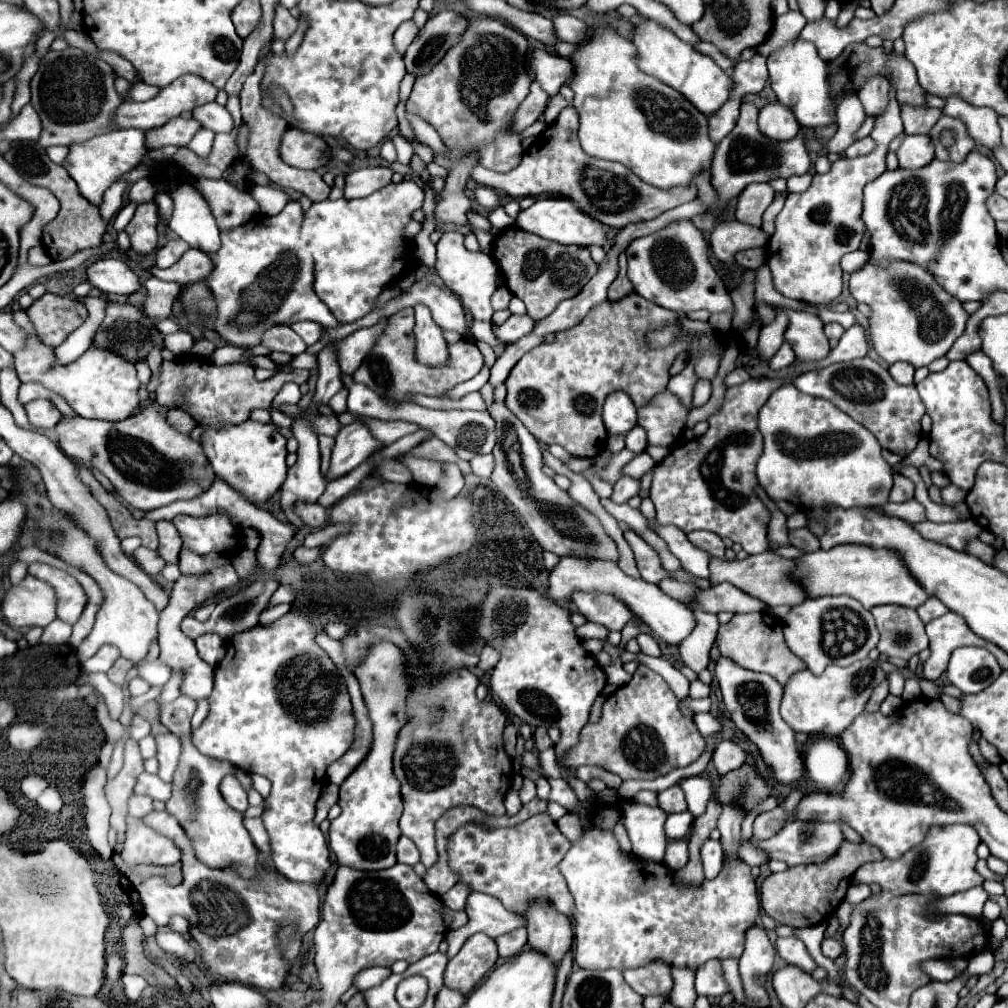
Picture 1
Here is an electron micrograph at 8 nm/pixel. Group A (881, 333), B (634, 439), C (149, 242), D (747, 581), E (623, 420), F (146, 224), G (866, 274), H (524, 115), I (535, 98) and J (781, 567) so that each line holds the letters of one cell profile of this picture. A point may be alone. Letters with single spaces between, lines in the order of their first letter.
A G
B
C F
D J
E
H I

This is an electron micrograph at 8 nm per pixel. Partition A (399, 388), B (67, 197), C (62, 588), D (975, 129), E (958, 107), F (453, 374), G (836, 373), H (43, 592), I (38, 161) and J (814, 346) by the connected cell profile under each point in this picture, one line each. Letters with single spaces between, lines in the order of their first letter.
A F
B I
C
D E
G
H
J

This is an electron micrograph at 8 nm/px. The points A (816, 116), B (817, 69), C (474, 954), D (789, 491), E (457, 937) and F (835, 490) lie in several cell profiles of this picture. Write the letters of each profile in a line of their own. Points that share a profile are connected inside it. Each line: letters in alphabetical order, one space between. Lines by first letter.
A B
C
D F
E

